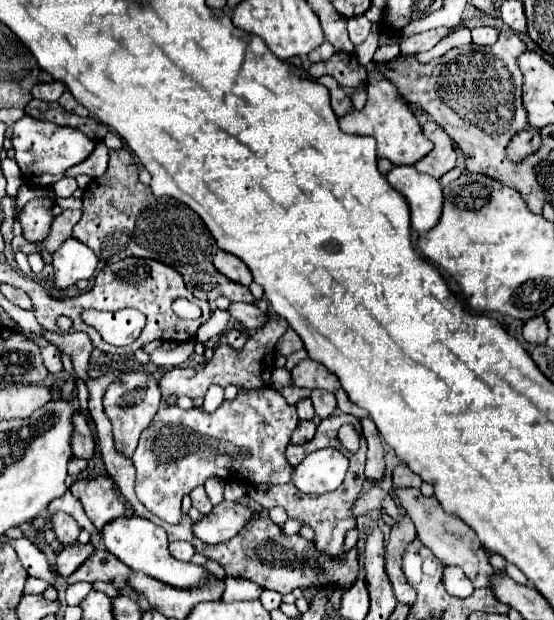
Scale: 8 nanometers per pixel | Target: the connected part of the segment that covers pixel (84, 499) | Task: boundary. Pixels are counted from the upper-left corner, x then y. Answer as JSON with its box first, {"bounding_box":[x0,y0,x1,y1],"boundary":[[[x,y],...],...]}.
{"bounding_box":[71,476,125,530],"boundary":[[[99,476],[95,480],[77,480],[71,486],[71,492],[81,500],[85,514],[97,530],[101,530],[101,526],[113,518],[125,516],[123,500],[117,496],[115,482],[111,478]]]}

